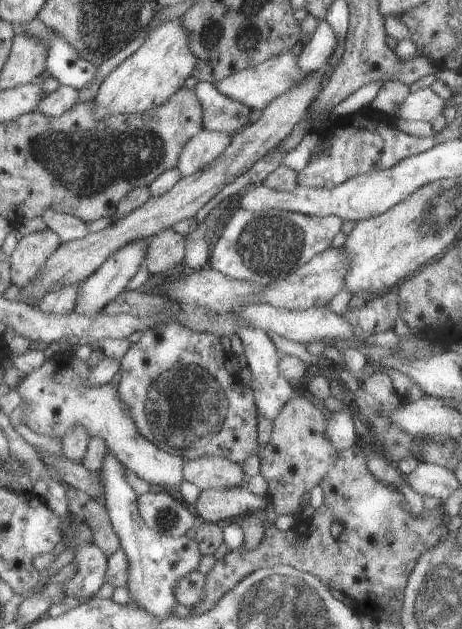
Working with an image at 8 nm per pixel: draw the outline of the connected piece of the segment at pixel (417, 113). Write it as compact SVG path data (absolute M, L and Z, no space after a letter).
M430 88L409 92L398 107L395 117L403 120L430 122L440 116L446 101Z

